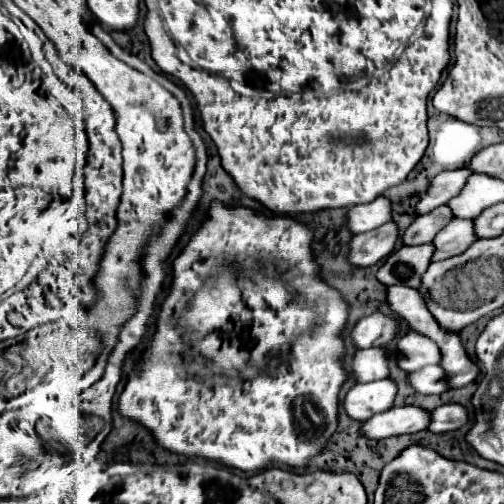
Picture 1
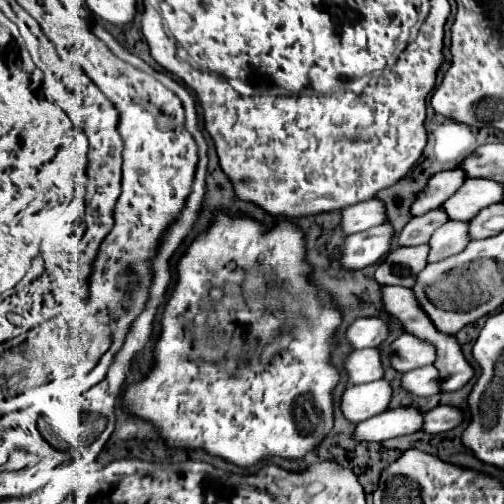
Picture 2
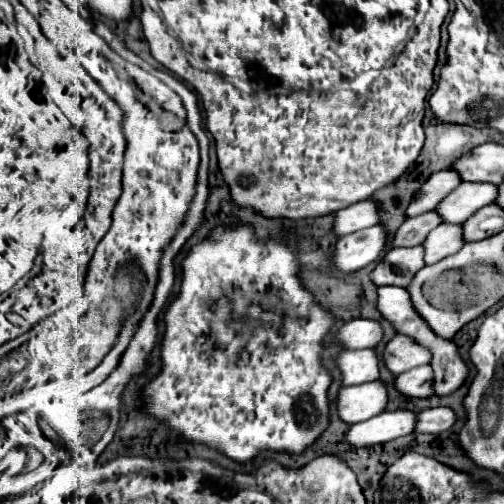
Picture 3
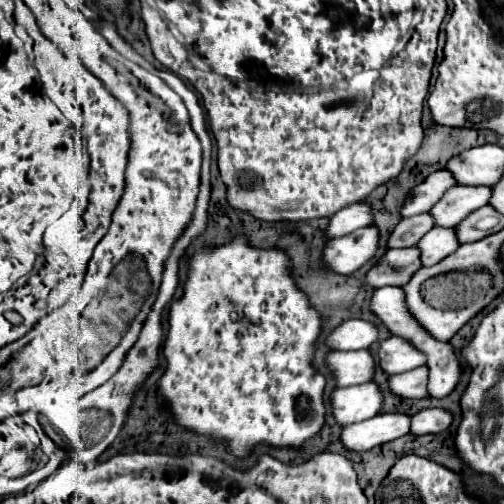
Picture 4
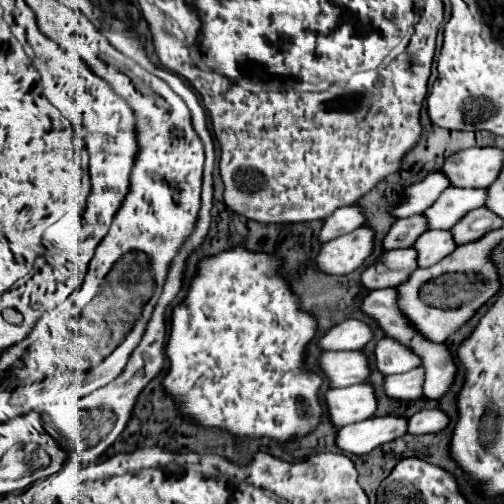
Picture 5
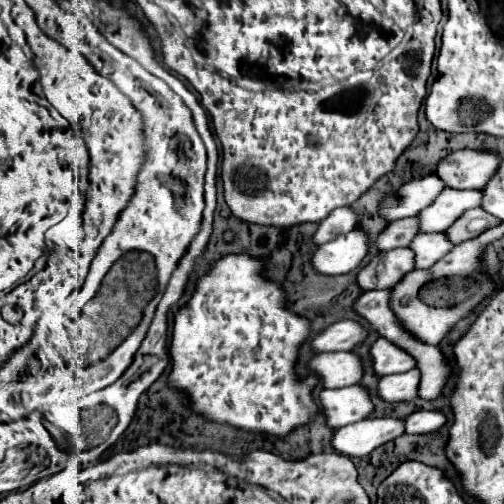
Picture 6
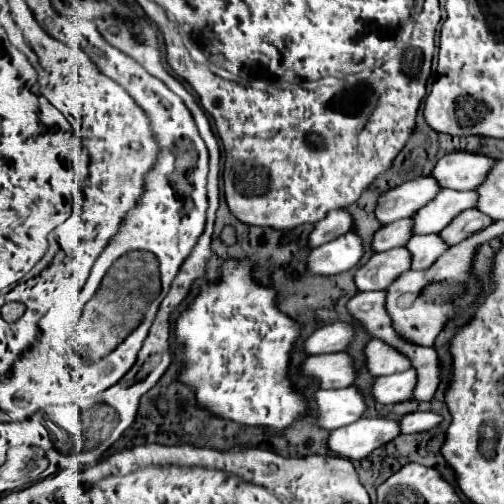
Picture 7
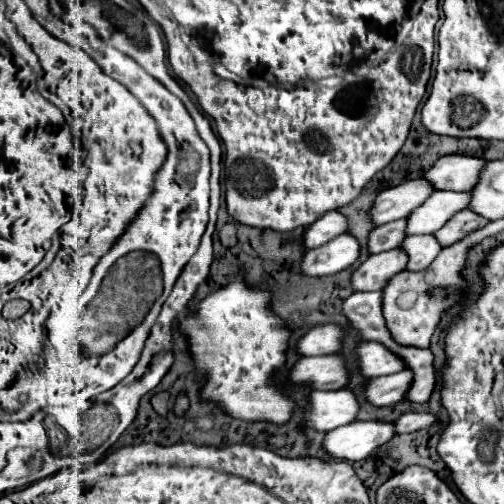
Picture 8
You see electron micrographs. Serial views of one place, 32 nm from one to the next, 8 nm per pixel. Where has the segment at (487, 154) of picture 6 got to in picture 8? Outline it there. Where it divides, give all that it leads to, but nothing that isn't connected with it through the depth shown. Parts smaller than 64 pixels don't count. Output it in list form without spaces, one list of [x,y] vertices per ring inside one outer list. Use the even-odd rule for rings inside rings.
[[[448,154],[442,156],[426,174],[424,178],[432,180],[438,190],[456,190],[468,192],[478,184],[478,174],[486,168],[488,160],[478,156],[466,154]]]

